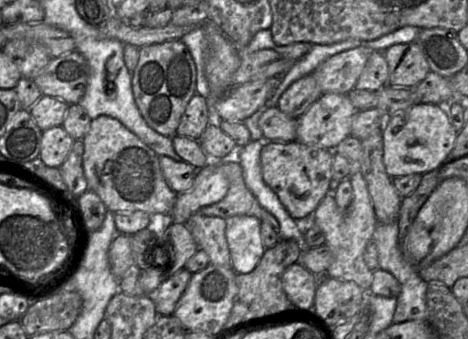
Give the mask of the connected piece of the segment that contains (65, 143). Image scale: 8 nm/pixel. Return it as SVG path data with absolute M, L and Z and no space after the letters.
M62 126L44 130L39 158L49 167L59 168L67 158L74 139Z

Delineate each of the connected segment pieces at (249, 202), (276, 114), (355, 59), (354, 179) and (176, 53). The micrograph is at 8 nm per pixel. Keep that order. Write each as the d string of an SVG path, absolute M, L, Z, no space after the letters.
M230 157L221 161L220 165L229 180L228 192L219 202L202 207L198 213L205 216L220 217L225 220L232 216L255 216L261 222L269 223L278 231L278 220L259 204L247 188L238 161L234 157Z
M267 106L258 125L265 141L296 141L296 119L281 112L276 106Z
M359 46L326 59L312 75L323 93L347 94L360 77L372 49Z
M358 170L349 176L352 186L352 201L345 211L341 211L332 194L327 194L319 203L309 220L300 222L305 226L317 226L325 237L324 244L332 253L332 263L326 271L326 276L345 281L351 281L363 290L369 291L373 282L373 271L364 262L364 252L372 241L377 219L368 193L365 180Z
M171 40L139 48L139 61L132 72L135 103L156 132L172 137L190 99L196 94L196 67L188 47L181 40Z

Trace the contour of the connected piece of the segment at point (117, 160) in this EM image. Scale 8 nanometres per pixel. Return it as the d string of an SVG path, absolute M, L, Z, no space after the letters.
M100 115L91 120L82 139L84 144L83 171L88 189L94 191L107 210L116 212L142 211L150 216L161 216L168 224L177 193L166 183L159 156L119 120Z

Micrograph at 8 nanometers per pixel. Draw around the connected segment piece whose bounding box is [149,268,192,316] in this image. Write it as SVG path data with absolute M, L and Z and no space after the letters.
M182 268L165 279L160 286L149 295L154 302L158 315L173 315L176 304L184 293L191 276L191 272Z

